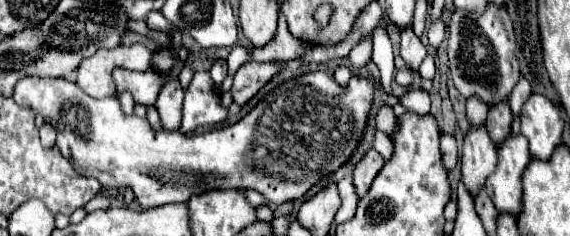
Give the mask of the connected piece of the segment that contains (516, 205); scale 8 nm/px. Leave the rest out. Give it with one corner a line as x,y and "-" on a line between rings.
521,134
509,136
499,146
497,172
493,172
491,180
487,180
487,186
485,186
489,198
493,200
493,204
499,212
519,216
521,204
523,204
521,176
529,162
531,162
531,152

